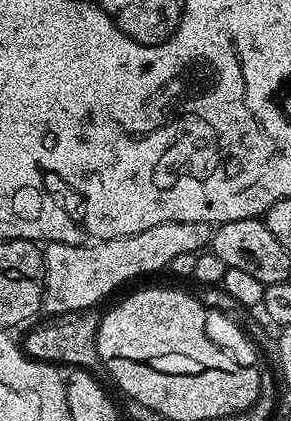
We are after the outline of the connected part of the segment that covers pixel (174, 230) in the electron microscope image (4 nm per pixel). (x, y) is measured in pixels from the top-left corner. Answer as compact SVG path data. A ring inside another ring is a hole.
M168 222L155 224L155 228L147 228L147 232L132 234L126 238L106 238L94 241L93 246L74 244L72 242L51 242L44 247L45 256L45 291L41 305L49 316L65 316L70 312L80 312L96 307L116 286L137 278L140 274L153 274L156 270L164 271L175 256L183 253L200 254L210 245L211 226L208 222Z

